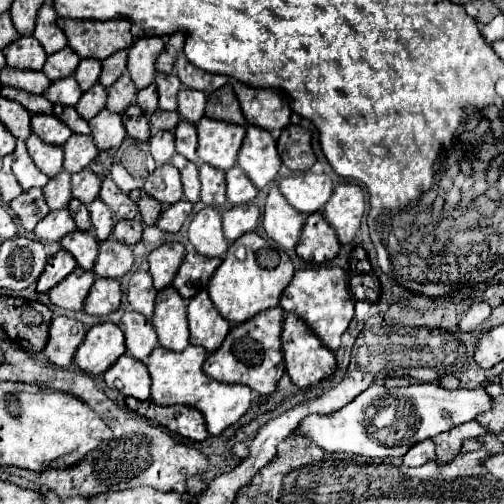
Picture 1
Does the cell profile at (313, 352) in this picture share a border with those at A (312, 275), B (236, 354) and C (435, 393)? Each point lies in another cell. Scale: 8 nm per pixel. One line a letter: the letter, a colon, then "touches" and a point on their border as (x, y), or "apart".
A: touches (311, 330)
B: touches (280, 344)
C: apart

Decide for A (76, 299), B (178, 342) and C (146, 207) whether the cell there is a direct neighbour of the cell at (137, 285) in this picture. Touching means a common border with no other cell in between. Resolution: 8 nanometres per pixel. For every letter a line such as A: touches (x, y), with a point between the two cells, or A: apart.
A: apart
B: touches (154, 305)
C: apart

